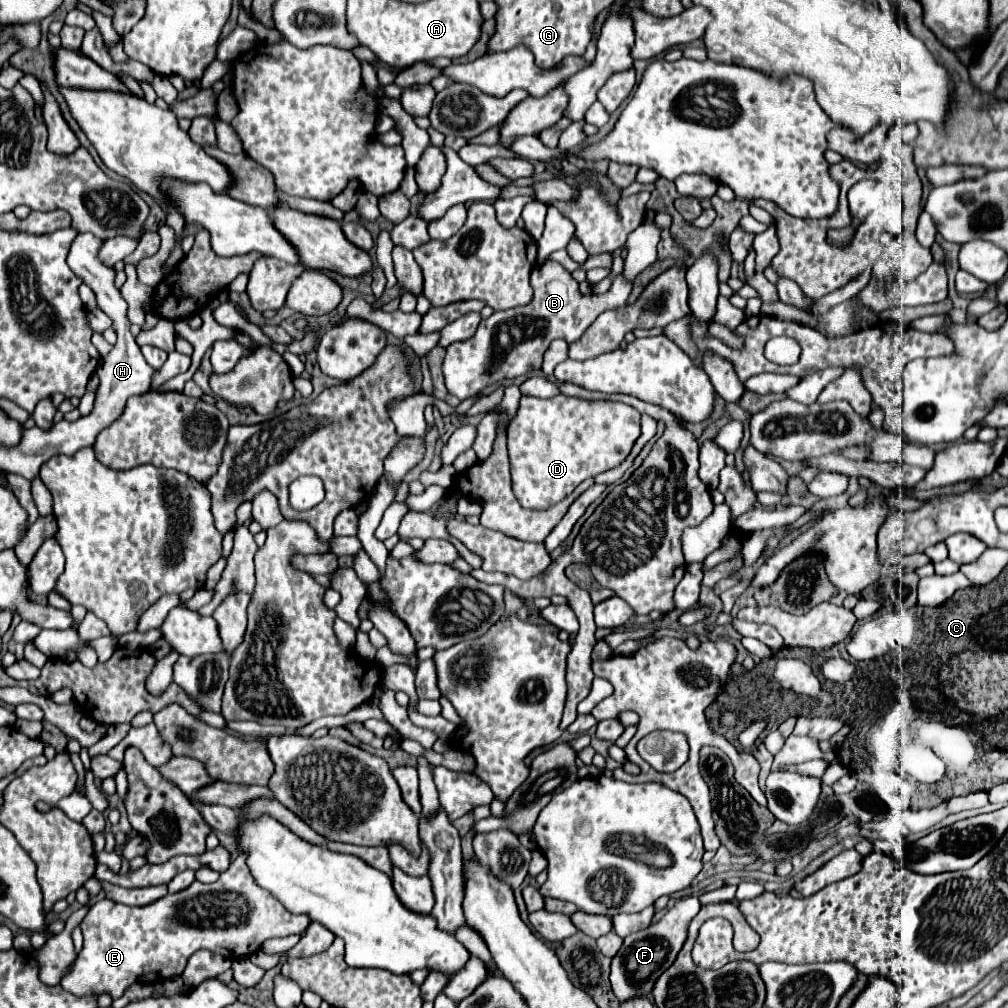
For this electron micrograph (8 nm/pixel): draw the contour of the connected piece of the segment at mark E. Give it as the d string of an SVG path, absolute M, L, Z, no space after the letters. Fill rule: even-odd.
M240 852L238 858L230 864L230 868L226 872L222 872L216 882L204 884L204 882L194 880L188 888L174 892L174 894L166 894L164 898L160 898L144 908L116 904L108 898L92 904L88 914L80 922L80 928L84 934L84 948L80 950L78 958L72 962L70 970L62 976L60 986L76 996L110 994L112 1000L116 1000L134 982L156 984L160 980L180 976L188 958L200 948L216 952L228 960L236 960L236 958L256 952L262 946L262 942L268 938L302 934L308 928L308 924L310 924L308 916L304 916L304 914L296 916L296 914L288 912L268 890L264 890L256 884L254 876L244 860L244 852Z

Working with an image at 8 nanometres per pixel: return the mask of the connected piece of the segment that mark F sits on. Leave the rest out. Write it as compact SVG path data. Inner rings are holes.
M686 896L676 902L674 908L666 912L666 916L654 924L650 924L646 930L634 932L624 938L624 944L620 952L612 958L612 972L610 972L610 984L620 1002L636 998L636 996L648 996L658 980L658 976L670 968L670 964L676 960L676 954L680 952L684 940L686 940L686 926L688 922L698 914L700 902L698 896Z

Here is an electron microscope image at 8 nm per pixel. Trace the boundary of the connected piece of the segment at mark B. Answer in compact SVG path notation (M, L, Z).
M546 260L542 266L532 270L530 284L534 290L530 304L510 308L508 312L494 312L490 318L480 322L472 338L448 346L442 370L450 396L464 400L490 384L496 386L530 370L540 370L542 354L554 338L562 338L566 342L578 340L582 332L598 318L598 314L626 306L632 290L632 284L628 284L620 274L612 280L612 288L606 294L582 296L572 274L552 260Z

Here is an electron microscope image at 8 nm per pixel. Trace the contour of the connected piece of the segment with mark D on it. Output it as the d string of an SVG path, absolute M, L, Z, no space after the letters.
M558 394L554 398L522 396L518 410L508 426L508 456L512 464L512 490L520 506L546 510L564 500L582 480L618 466L640 436L640 412L614 400L586 400Z

